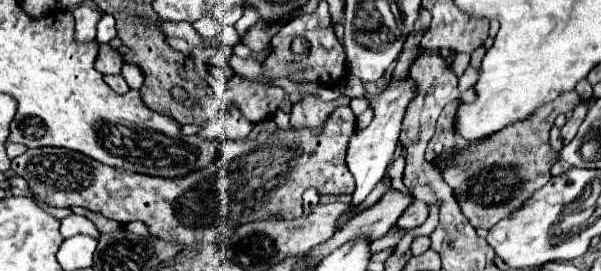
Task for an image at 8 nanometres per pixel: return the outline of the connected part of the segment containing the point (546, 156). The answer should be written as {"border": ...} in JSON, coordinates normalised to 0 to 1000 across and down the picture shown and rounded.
{"border":[[[957,332],[933,339],[927,369],[897,391],[874,443],[854,450],[807,524],[777,546],[760,598],[764,613],[737,635],[737,664],[754,694],[757,731],[787,841],[824,834],[854,775],[867,768],[894,694],[903,694],[913,672],[913,620],[927,576],[927,561],[917,561],[913,546],[913,472],[920,465],[927,421],[940,421],[963,384],[967,362]]]}

